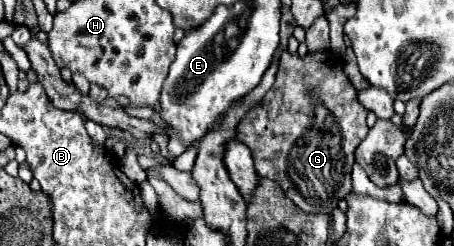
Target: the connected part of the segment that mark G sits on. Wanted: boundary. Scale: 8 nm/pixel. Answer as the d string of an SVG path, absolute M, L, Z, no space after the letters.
M284 50L280 54L274 88L270 88L262 104L252 108L240 122L238 140L250 148L258 176L278 182L284 194L302 212L332 214L332 210L338 206L338 200L342 200L352 190L350 172L354 164L354 150L368 134L366 114L366 108L356 100L356 88L342 72L340 60L320 58L318 54L298 58L296 54Z

